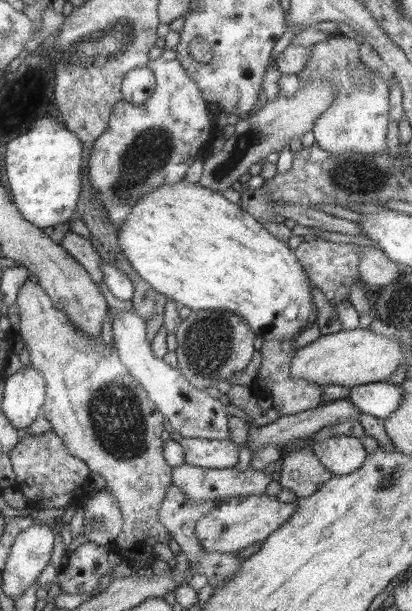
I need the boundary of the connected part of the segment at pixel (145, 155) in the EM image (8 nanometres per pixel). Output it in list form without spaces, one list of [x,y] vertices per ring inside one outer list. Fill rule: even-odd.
[[[163,49],[162,56],[151,60],[147,66],[155,76],[155,91],[142,105],[134,105],[132,102],[122,100],[114,105],[112,119],[105,133],[95,140],[89,151],[89,164],[87,175],[92,188],[96,190],[96,198],[106,210],[108,219],[116,226],[121,227],[125,219],[130,216],[130,210],[134,209],[136,202],[150,192],[167,183],[178,183],[188,167],[200,159],[200,153],[204,151],[204,145],[212,137],[212,127],[208,121],[208,109],[206,109],[205,95],[194,79],[190,78],[188,71],[178,59],[177,49]]]

